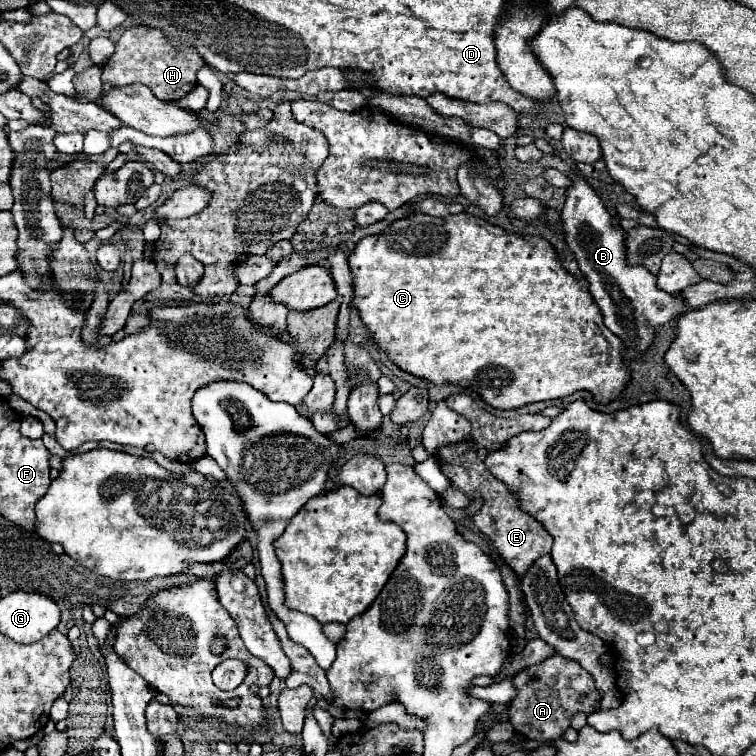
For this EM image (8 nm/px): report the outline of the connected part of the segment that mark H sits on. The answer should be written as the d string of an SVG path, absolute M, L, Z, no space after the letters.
M132 26L120 36L114 54L102 64L102 82L112 86L128 86L140 82L152 88L160 100L174 102L196 88L196 74L204 66L206 62L200 58L200 54L196 54L196 50L174 50L160 30L148 26Z

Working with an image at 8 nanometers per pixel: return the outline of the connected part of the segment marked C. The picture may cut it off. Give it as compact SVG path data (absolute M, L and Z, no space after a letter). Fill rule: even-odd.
M412 214L408 218L392 222L390 228L384 230L382 234L362 238L358 242L358 246L354 248L352 256L348 258L348 264L350 264L352 278L354 278L352 306L358 308L362 322L374 334L376 342L388 352L390 360L414 376L426 378L434 384L452 382L452 384L460 384L462 388L472 388L490 406L494 406L498 410L522 408L530 402L556 400L556 398L570 396L578 390L588 390L594 394L594 400L598 404L608 404L608 402L616 400L632 380L632 374L630 374L630 370L624 362L624 354L622 354L624 342L606 328L604 316L588 292L588 282L584 278L572 276L562 266L552 244L548 244L548 240L544 240L542 236L520 236L514 232L506 232L500 226L494 226L472 214L456 214L456 216L446 216L446 218L436 218L436 216L428 216L428 214Z

